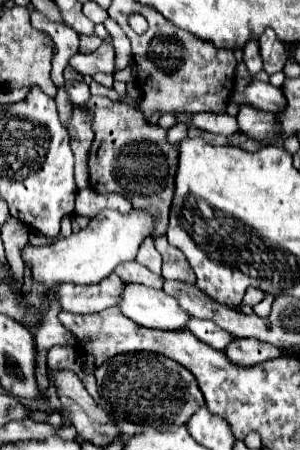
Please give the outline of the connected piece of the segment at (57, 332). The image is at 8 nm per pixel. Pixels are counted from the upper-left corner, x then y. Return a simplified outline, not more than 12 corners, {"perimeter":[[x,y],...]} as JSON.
{"perimeter":[[58,301],[49,304],[37,330],[37,382],[49,385],[47,354],[56,345],[76,347],[77,338],[61,324]]}

